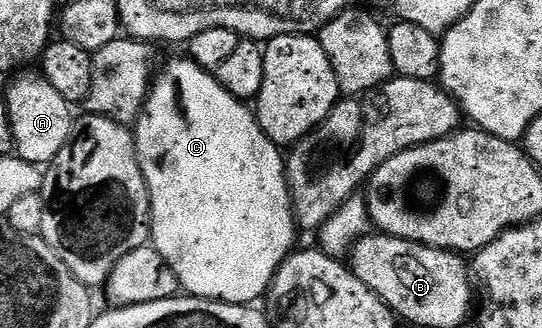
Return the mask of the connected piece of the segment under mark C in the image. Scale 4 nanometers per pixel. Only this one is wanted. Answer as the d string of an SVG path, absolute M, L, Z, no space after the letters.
M188 58L173 60L165 69L158 71L155 83L149 89L149 96L145 100L145 106L141 110L135 125L135 139L137 142L137 161L143 170L143 178L149 187L149 215L151 217L151 244L159 254L175 270L182 289L188 295L203 300L215 300L222 304L252 305L266 295L269 285L277 276L285 259L294 251L293 243L297 240L299 225L296 216L293 215L293 199L289 193L289 179L285 177L286 157L282 149L267 138L267 134L257 125L256 115L249 112L244 103L236 100L218 82L216 75L206 72L197 63Z

